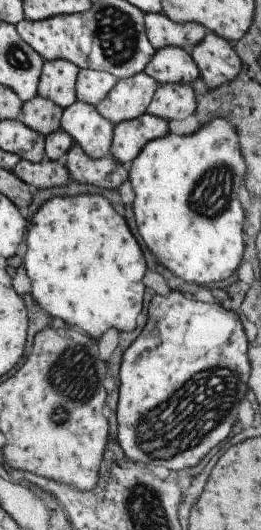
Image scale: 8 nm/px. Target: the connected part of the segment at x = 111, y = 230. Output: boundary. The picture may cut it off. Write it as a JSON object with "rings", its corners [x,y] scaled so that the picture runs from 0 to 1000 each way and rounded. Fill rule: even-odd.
{"rings":[[[310,366],[188,374],[130,402],[103,432],[103,475],[88,494],[119,528],[119,557],[176,589],[238,600],[253,611],[307,615],[352,638],[375,638],[414,619],[452,619],[460,626],[521,619],[529,592],[544,589],[544,558],[559,551],[544,532],[559,494],[483,415],[398,370]]]}

